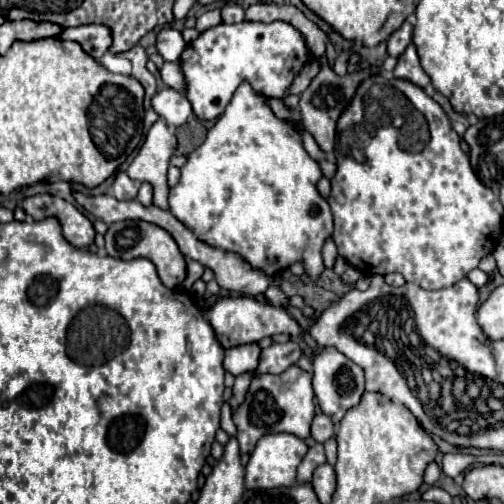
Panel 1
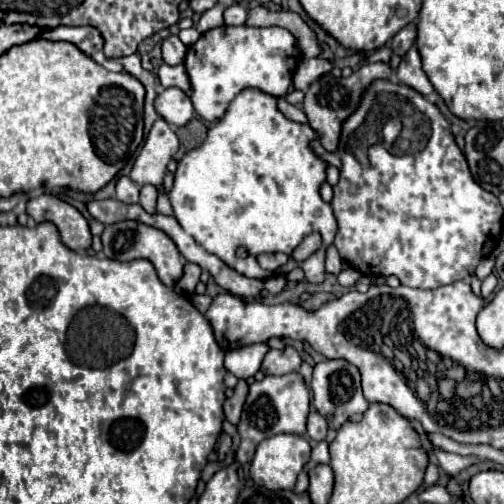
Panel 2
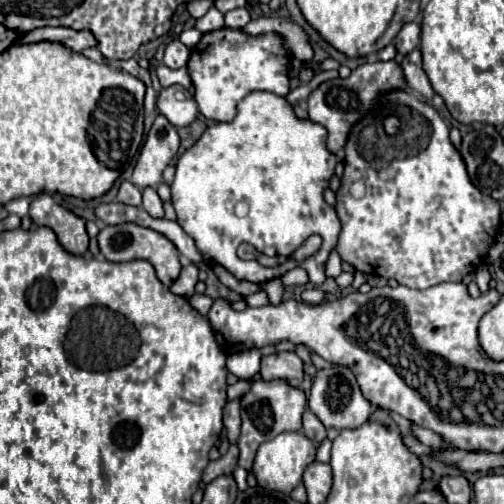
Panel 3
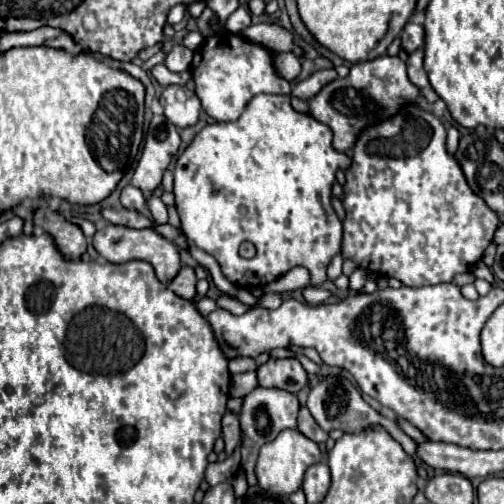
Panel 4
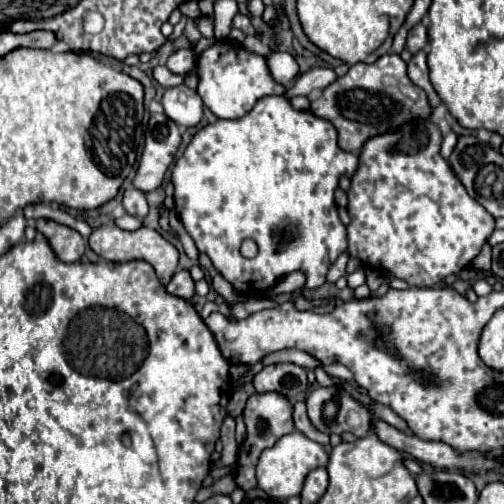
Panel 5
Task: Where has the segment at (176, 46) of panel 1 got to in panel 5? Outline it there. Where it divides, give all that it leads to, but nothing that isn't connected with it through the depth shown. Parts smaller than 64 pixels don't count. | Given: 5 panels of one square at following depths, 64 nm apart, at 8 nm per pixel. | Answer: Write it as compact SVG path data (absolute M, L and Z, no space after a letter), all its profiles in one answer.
M180 48L176 50L168 62L166 62L166 68L174 74L180 74L180 76L186 76L192 68L194 68L194 62L196 62L196 56L194 56L194 50L192 48Z

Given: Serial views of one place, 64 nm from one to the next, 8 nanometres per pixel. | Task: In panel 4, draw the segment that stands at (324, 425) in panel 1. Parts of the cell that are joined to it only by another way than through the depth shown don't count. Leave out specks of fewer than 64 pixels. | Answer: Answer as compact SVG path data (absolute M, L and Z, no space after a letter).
M302 406L302 408L300 408L300 414L298 414L298 430L300 430L306 438L310 438L310 440L314 440L314 442L318 442L318 444L324 444L326 438L328 438L328 434L324 436L324 430L316 424L316 420L312 418L312 414L308 412L306 406Z

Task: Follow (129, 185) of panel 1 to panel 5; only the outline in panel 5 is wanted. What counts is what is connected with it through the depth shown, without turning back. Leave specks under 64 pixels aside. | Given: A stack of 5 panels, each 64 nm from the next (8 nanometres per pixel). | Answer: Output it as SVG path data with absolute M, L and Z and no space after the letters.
M128 188L124 192L124 200L122 200L124 208L128 214L132 216L138 216L138 218L144 218L148 214L148 204L146 204L146 196L136 190L136 188Z

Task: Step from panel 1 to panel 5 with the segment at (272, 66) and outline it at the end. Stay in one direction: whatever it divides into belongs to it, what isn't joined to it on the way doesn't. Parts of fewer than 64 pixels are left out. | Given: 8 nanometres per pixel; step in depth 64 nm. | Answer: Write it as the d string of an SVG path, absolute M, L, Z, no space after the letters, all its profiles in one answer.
M232 38L216 40L210 48L206 48L196 58L196 74L198 74L198 94L204 106L222 120L236 120L244 116L260 98L270 94L284 94L286 86L278 84L266 64L266 58L254 52L248 52L240 42Z

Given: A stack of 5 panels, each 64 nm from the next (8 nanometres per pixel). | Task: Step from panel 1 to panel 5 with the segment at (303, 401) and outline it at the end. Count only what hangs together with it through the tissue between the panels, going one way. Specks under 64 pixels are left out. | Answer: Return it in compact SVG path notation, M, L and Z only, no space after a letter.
M264 392L264 394L250 394L246 408L244 408L244 424L246 424L246 440L240 446L238 452L238 466L236 466L236 474L228 474L224 478L220 478L216 484L212 484L210 488L200 488L200 492L196 494L195 501L204 502L206 498L214 496L214 494L232 494L232 490L236 486L250 490L256 486L256 476L254 476L254 468L258 462L258 456L264 448L270 448L278 442L280 436L294 432L294 420L292 420L292 402L286 396L280 396L278 392Z

